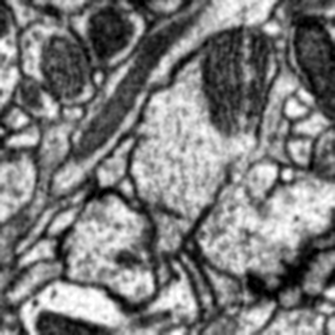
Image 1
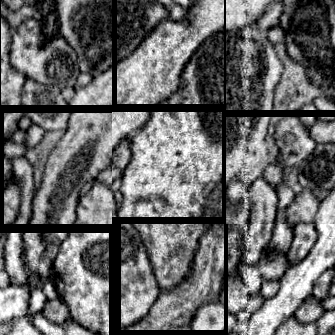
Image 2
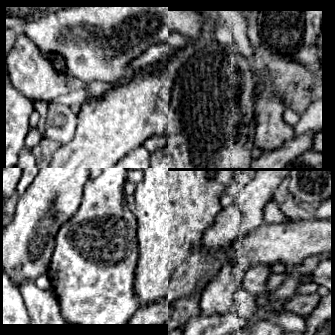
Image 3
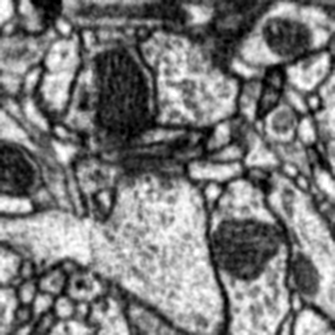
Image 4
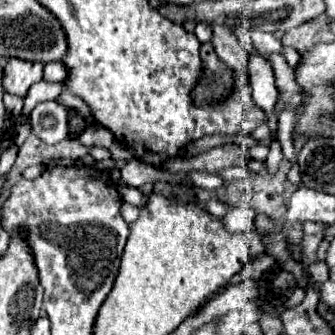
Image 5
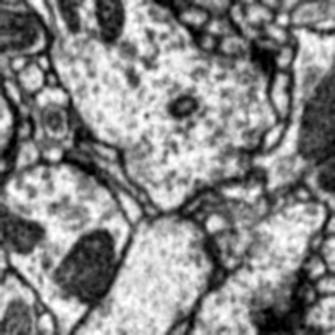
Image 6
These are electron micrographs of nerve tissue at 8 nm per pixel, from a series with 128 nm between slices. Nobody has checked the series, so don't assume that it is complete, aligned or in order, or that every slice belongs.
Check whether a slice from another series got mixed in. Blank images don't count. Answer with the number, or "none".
none

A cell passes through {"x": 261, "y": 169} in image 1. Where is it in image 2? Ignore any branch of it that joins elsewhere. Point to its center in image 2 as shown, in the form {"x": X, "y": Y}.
{"x": 263, "y": 196}

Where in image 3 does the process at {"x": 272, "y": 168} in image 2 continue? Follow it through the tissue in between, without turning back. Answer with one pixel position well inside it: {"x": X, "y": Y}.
{"x": 271, "y": 211}

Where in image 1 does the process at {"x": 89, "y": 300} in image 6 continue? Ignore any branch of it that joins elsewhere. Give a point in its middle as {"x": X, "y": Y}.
{"x": 111, "y": 245}

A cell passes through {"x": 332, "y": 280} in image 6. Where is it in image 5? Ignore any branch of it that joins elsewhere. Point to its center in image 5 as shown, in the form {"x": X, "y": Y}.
{"x": 334, "y": 293}

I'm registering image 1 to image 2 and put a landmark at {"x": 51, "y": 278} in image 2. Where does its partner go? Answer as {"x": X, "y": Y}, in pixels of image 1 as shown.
{"x": 49, "y": 270}

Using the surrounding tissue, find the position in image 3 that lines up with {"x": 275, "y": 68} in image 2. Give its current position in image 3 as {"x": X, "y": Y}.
{"x": 258, "y": 82}

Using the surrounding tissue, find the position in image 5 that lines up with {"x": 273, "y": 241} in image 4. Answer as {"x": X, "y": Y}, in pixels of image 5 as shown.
{"x": 64, "y": 242}

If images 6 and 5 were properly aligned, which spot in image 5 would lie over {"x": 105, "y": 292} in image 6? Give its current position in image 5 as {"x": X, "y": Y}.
{"x": 103, "y": 293}

